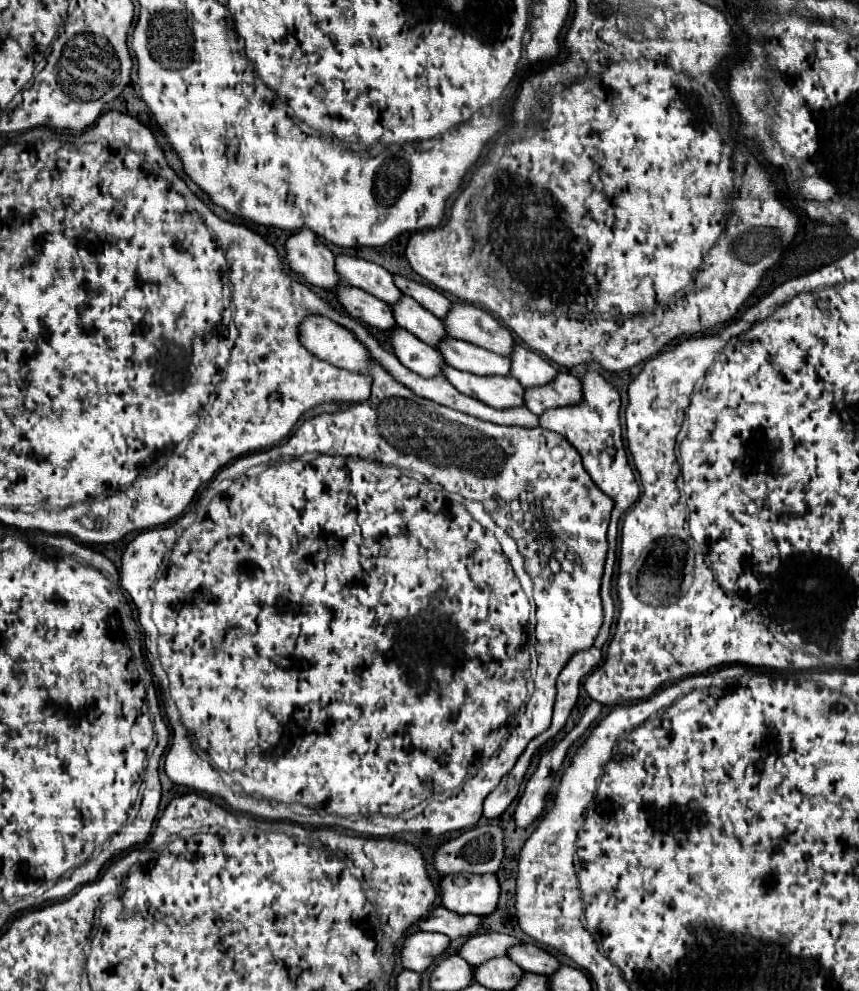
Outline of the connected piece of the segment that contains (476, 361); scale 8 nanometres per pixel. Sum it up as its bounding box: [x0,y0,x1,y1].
[439,338,511,376]

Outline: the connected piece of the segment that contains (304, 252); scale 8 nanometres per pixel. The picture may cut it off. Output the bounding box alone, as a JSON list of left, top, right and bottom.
[287,230,341,290]

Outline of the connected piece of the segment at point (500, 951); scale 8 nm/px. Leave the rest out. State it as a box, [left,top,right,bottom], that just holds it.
[459,934,521,966]

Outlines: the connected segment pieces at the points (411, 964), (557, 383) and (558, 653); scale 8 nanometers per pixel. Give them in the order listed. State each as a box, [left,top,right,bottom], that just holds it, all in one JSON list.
[[401,932,451,974],[527,372,583,416],[120,314,613,838]]

